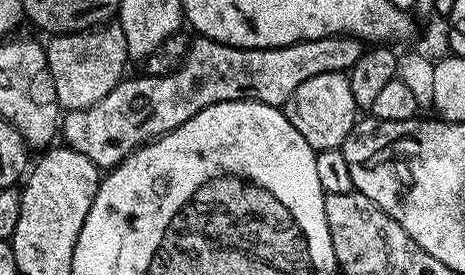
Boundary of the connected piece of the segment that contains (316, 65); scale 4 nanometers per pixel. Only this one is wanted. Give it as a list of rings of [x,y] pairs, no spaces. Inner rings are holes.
[[[197,35],[192,41],[192,48],[181,67],[166,76],[143,74],[137,80],[125,78],[121,80],[102,102],[94,102],[94,106],[82,110],[68,110],[62,116],[62,140],[67,147],[80,155],[90,158],[97,168],[111,170],[126,159],[137,148],[165,136],[174,131],[182,122],[194,118],[206,106],[214,106],[218,102],[234,102],[235,100],[253,100],[259,104],[268,104],[271,108],[280,108],[291,98],[294,90],[306,82],[306,78],[314,78],[314,74],[326,72],[347,73],[349,68],[358,62],[358,58],[366,50],[365,45],[354,36],[327,36],[317,40],[303,40],[281,48],[235,48],[208,36]]]

